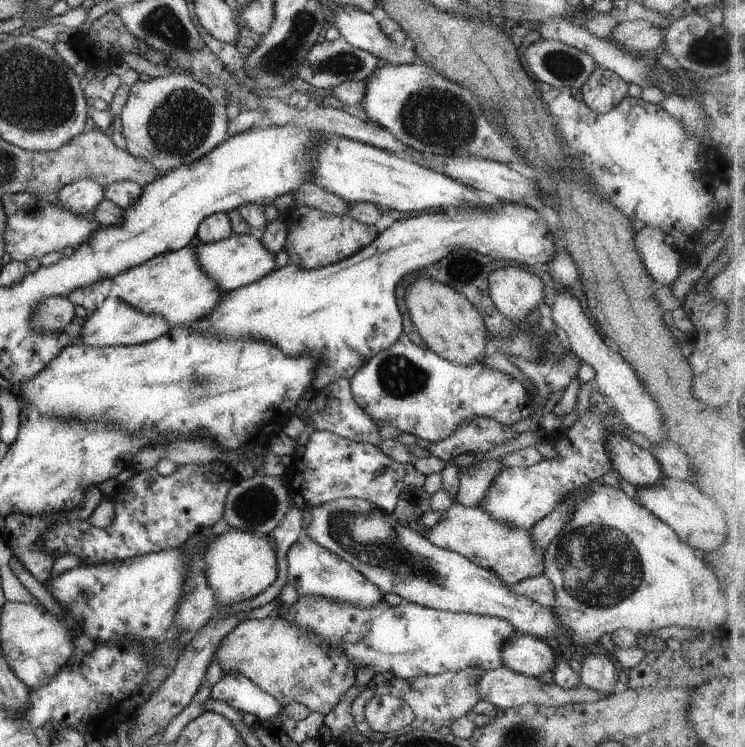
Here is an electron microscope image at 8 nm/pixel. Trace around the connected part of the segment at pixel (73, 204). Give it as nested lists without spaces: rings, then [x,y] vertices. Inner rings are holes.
[[[90,179],[77,180],[57,192],[59,204],[77,215],[93,212],[104,198],[105,187]]]

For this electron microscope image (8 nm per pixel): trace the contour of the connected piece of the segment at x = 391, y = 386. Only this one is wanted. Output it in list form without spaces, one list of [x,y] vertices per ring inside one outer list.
[[[406,333],[386,350],[375,354],[368,362],[361,366],[356,374],[349,378],[352,396],[358,406],[382,428],[394,426],[401,432],[408,432],[415,437],[420,436],[425,440],[440,442],[456,432],[456,429],[466,421],[476,417],[486,417],[497,420],[507,427],[517,424],[524,418],[536,414],[537,408],[528,390],[522,383],[508,374],[485,365],[483,362],[470,363],[469,365],[457,365],[443,359],[428,347],[423,347],[410,340]]]

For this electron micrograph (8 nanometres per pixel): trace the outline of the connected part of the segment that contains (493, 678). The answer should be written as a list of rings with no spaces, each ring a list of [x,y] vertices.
[[[504,666],[492,670],[487,670],[482,673],[478,681],[479,693],[482,699],[487,700],[493,704],[496,709],[514,708],[516,706],[523,706],[534,704],[535,706],[558,707],[566,704],[581,704],[584,702],[598,701],[602,698],[607,698],[608,694],[596,692],[592,688],[580,686],[566,690],[556,686],[556,684],[542,684],[538,678],[526,677],[522,674],[517,674]]]

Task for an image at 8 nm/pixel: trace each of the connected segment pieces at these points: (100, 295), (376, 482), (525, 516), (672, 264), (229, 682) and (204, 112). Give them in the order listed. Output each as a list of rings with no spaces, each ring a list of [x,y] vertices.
[[[184,247],[152,257],[149,261],[122,271],[95,285],[73,290],[67,298],[74,306],[82,306],[91,314],[106,299],[125,302],[144,314],[155,314],[166,319],[172,326],[188,325],[209,315],[226,293],[220,291],[213,280],[201,269],[194,248]]]
[[[310,431],[304,453],[294,457],[289,466],[285,467],[285,482],[290,496],[308,507],[327,503],[341,498],[357,498],[371,502],[387,514],[395,511],[399,494],[406,487],[422,487],[425,474],[419,473],[412,462],[399,463],[384,454],[377,446],[370,443],[356,441],[338,436],[330,431]]]
[[[594,390],[584,416],[578,418],[563,432],[553,431],[554,438],[558,434],[558,442],[552,443],[556,446],[557,457],[550,460],[543,459],[530,466],[502,467],[477,506],[498,521],[514,524],[516,528],[531,530],[540,520],[552,513],[556,504],[565,500],[566,494],[580,491],[582,487],[600,481],[604,474],[613,471],[612,460],[608,458],[606,452],[606,440],[612,434],[626,434],[627,430],[627,425],[620,419],[610,398]]]
[[[644,226],[640,232],[634,236],[634,244],[636,244],[636,250],[640,254],[640,260],[646,268],[649,276],[658,284],[671,288],[673,283],[677,280],[679,275],[682,273],[679,267],[681,257],[678,252],[678,246],[668,246],[664,242],[665,234],[660,228],[654,228],[654,226]]]
[[[226,673],[212,686],[210,698],[234,707],[243,714],[256,716],[257,721],[278,721],[280,703],[240,673]]]
[[[178,69],[170,76],[153,78],[148,82],[138,80],[136,84],[132,84],[119,118],[122,121],[121,134],[126,138],[126,152],[152,162],[152,166],[156,167],[160,174],[166,174],[180,165],[195,162],[229,138],[228,107],[217,97],[215,91],[194,80],[192,74]]]

